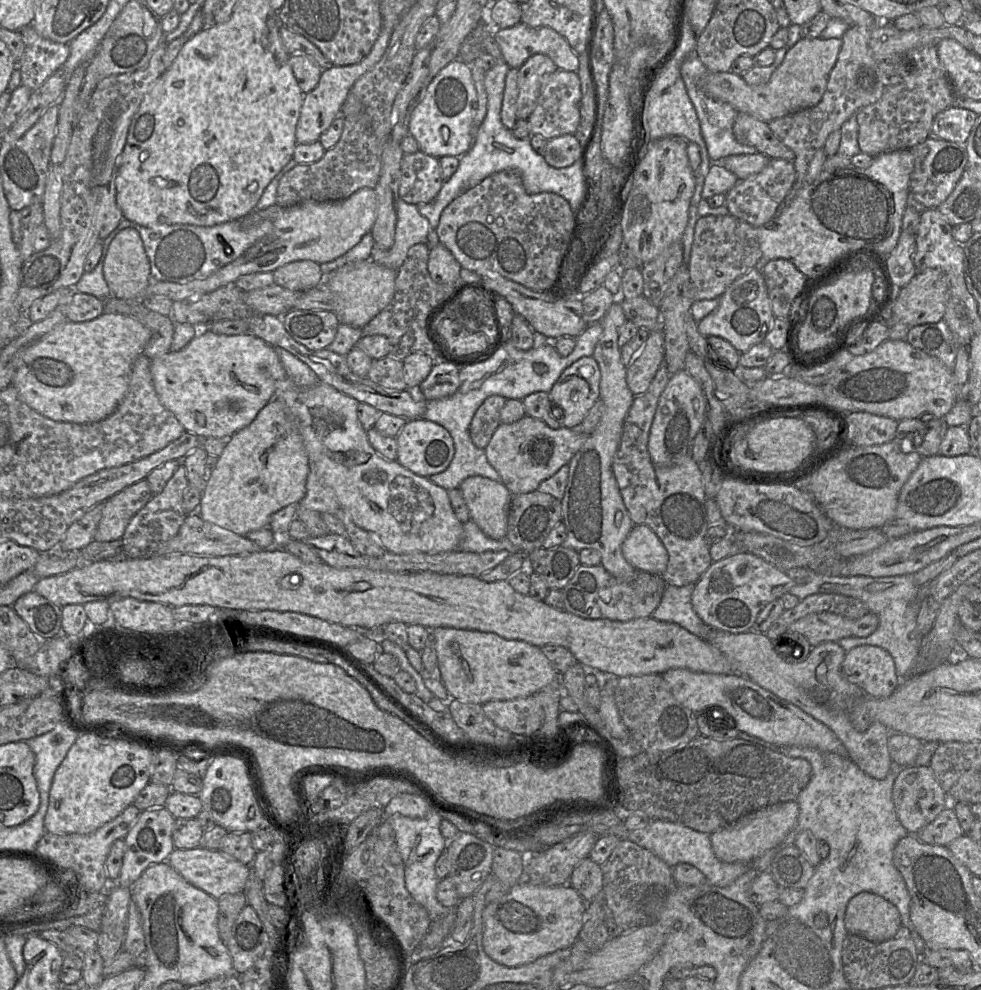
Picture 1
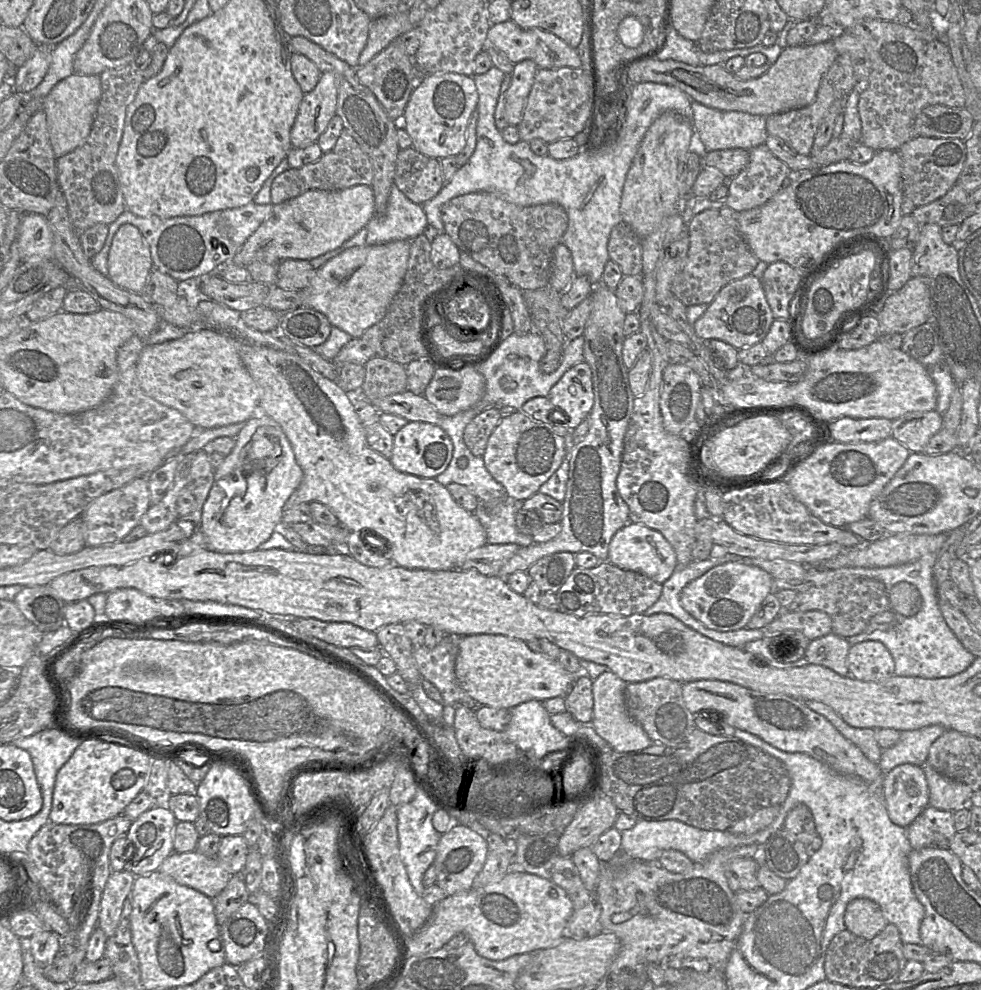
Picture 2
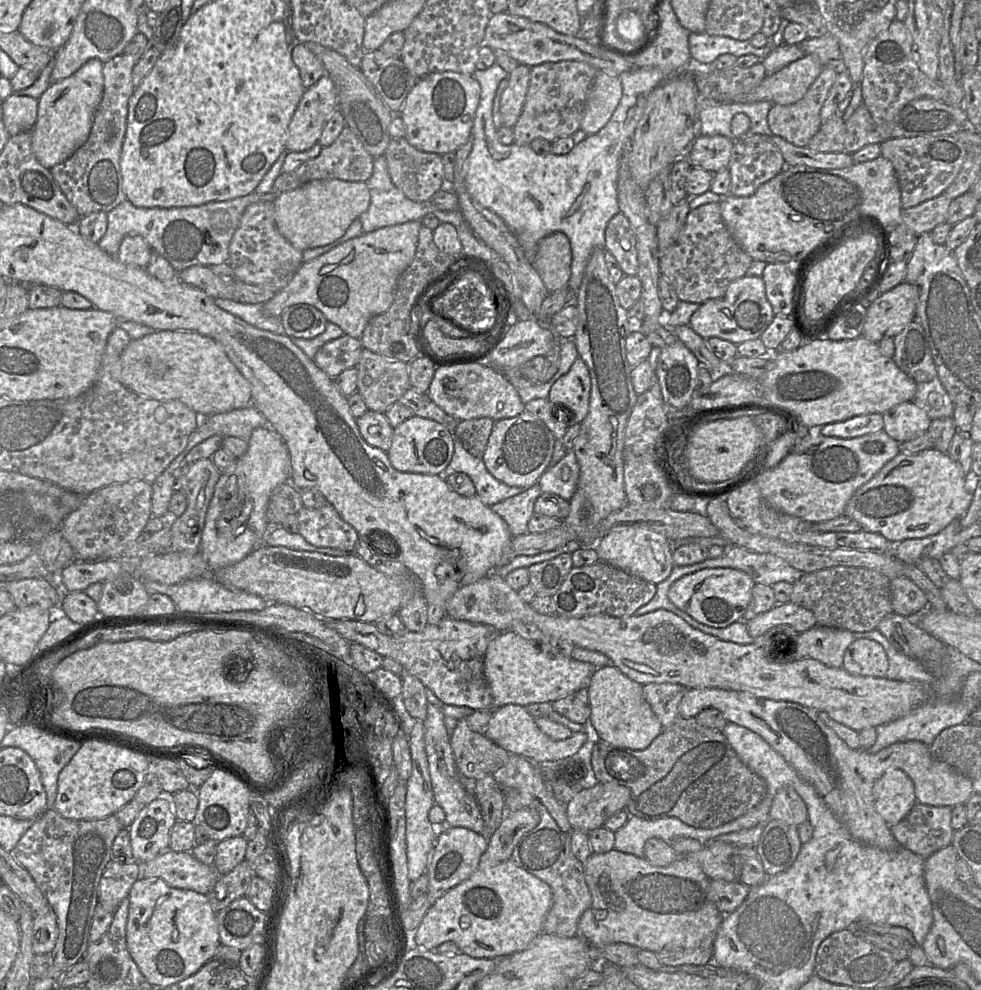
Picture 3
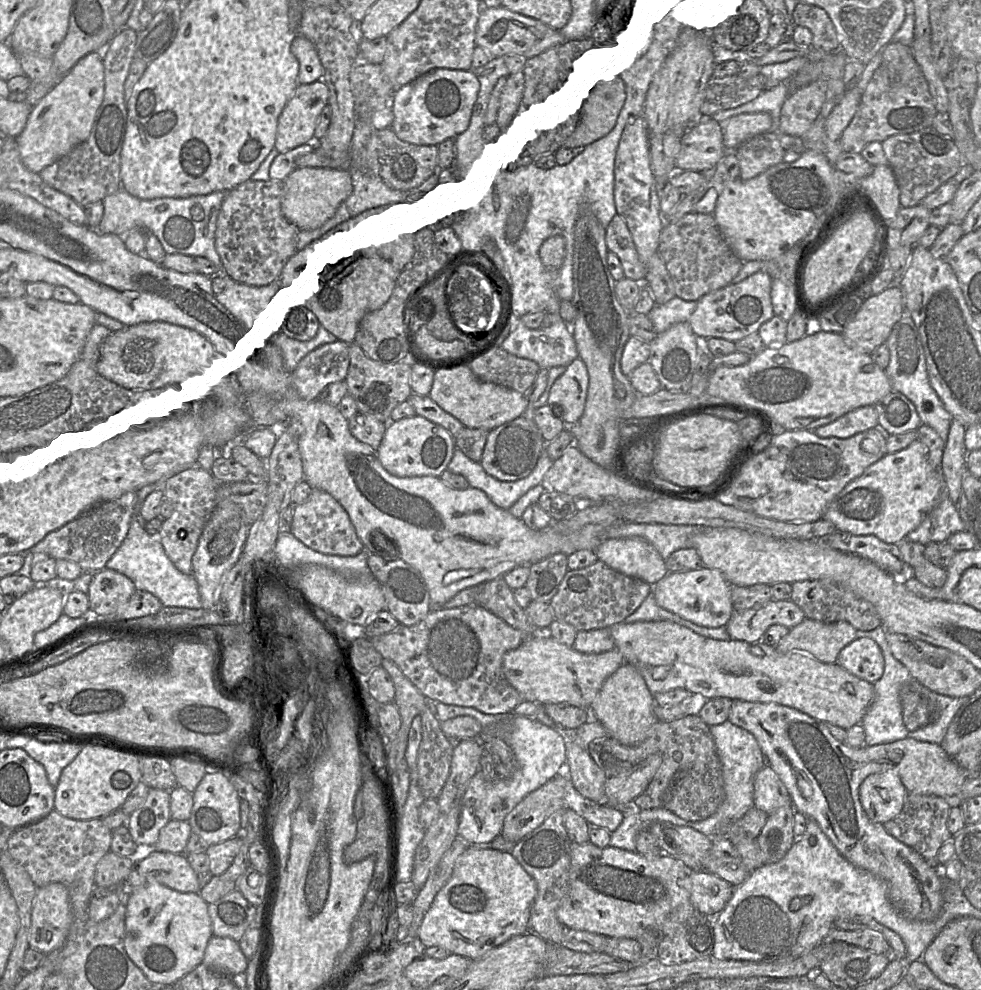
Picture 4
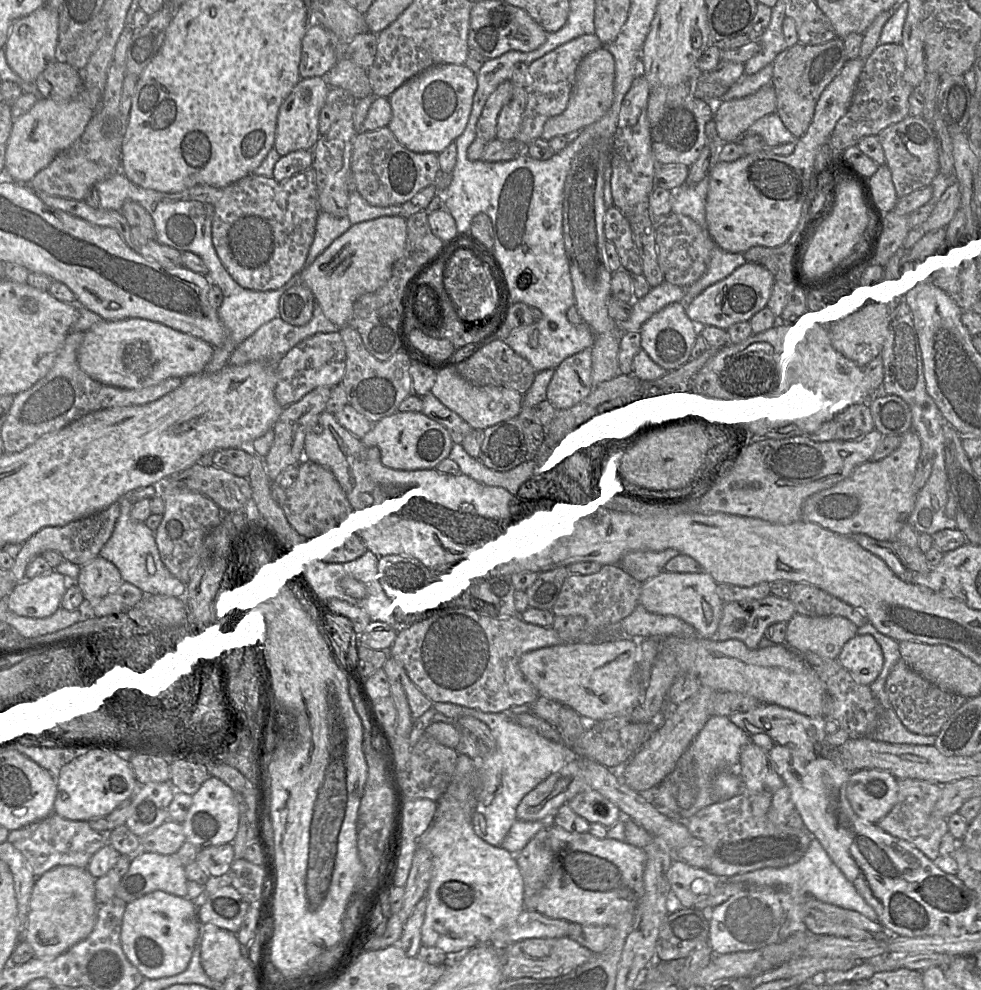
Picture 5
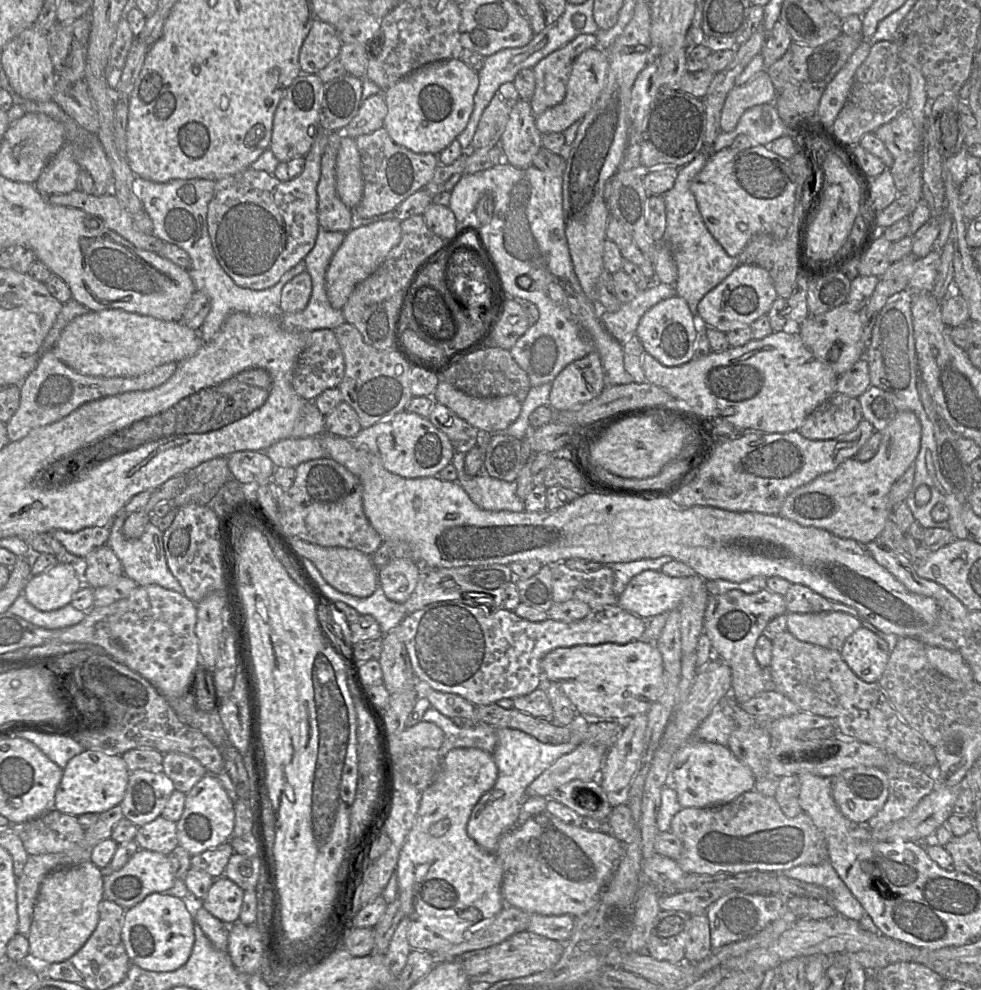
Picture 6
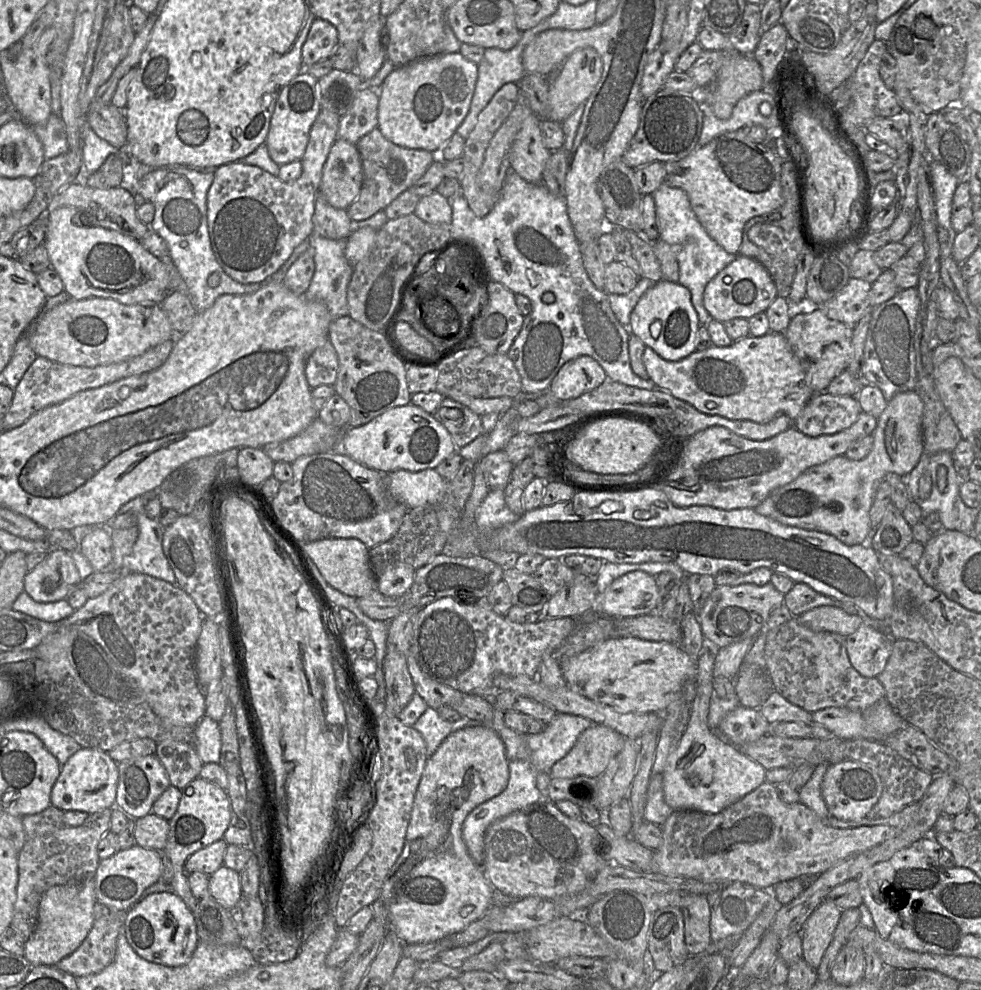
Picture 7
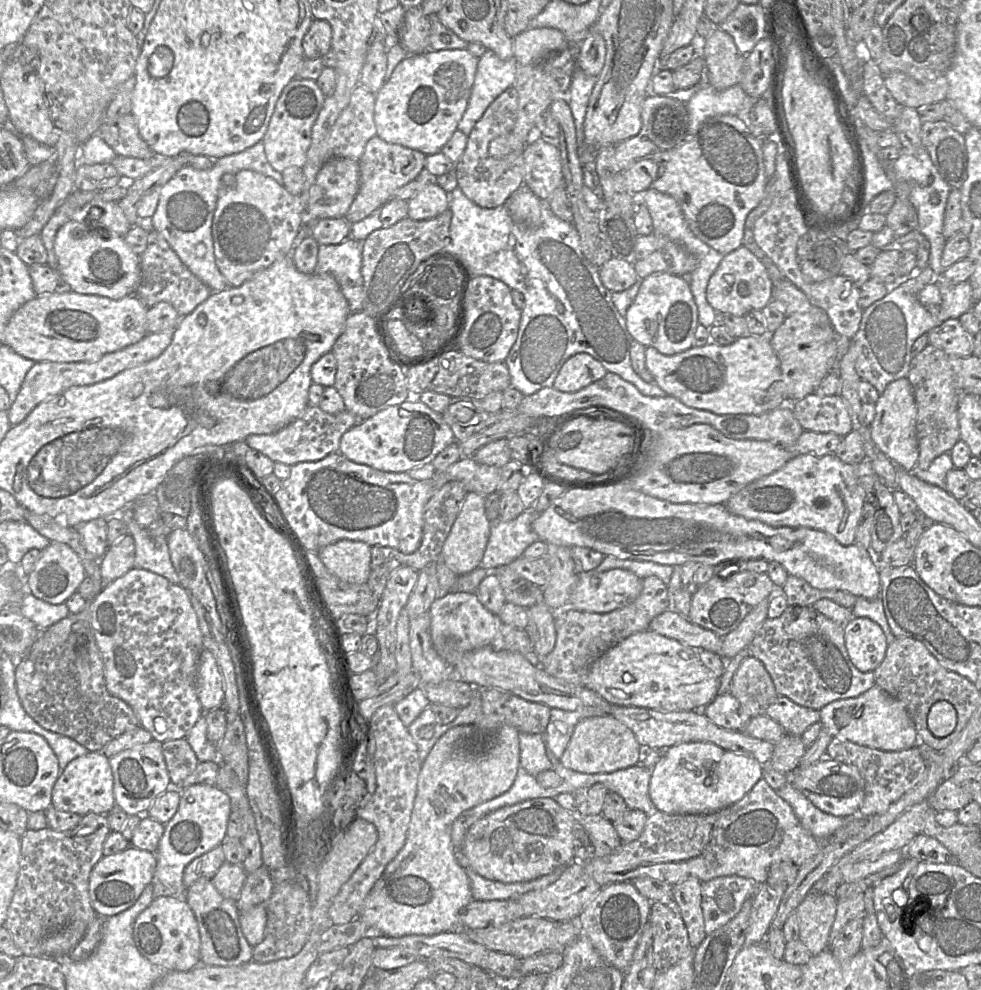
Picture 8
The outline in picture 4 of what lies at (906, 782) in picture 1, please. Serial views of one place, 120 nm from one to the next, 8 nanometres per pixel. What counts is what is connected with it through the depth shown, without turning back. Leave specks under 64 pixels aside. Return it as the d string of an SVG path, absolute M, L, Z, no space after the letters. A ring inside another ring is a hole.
M891 771L869 775L859 788L860 802L867 817L881 824L900 813L907 793L900 777Z

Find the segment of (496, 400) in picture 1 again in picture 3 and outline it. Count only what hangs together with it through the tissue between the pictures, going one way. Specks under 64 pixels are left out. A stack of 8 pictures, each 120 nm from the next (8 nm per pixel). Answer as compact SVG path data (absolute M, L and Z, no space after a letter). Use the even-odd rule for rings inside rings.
M487 417L462 420L458 422L454 436L471 455L482 459L494 424L495 421Z

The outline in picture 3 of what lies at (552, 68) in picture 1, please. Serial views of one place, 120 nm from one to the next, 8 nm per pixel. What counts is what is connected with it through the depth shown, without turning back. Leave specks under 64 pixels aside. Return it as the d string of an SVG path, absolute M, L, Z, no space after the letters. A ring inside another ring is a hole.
M523 64L508 75L508 85L500 99L502 126L513 128L517 123L526 98L530 80L530 68Z

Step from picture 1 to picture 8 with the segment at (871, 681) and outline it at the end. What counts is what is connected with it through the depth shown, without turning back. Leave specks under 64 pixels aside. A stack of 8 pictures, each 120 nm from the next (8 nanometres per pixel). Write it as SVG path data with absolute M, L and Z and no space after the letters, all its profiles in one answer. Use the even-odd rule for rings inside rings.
M852 617L843 630L852 664L861 672L873 672L884 660L889 645L881 627L867 617Z

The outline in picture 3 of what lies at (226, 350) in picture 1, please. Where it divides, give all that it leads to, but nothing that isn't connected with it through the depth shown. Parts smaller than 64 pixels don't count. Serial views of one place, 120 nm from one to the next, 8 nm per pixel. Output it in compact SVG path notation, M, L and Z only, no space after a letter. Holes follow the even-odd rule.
M155 331L140 339L133 339L121 355L121 364L121 380L128 389L146 398L181 401L200 417L223 414L251 405L251 384L231 362L223 347L212 338L194 331Z

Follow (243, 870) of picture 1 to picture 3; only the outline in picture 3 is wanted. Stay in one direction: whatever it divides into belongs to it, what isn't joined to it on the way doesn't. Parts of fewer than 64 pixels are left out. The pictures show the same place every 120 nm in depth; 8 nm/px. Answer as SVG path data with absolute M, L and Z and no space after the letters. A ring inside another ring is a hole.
M164 850L155 859L138 863L140 878L159 877L169 885L206 895L220 875L214 865L196 859L191 852Z

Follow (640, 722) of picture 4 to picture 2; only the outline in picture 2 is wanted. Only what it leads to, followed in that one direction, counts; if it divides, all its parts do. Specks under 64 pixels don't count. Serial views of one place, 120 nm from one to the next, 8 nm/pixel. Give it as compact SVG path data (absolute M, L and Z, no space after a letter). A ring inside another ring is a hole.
M610 670L602 673L592 682L593 718L592 727L614 751L637 752L650 747L653 743L643 728L628 714L624 692L627 683Z

